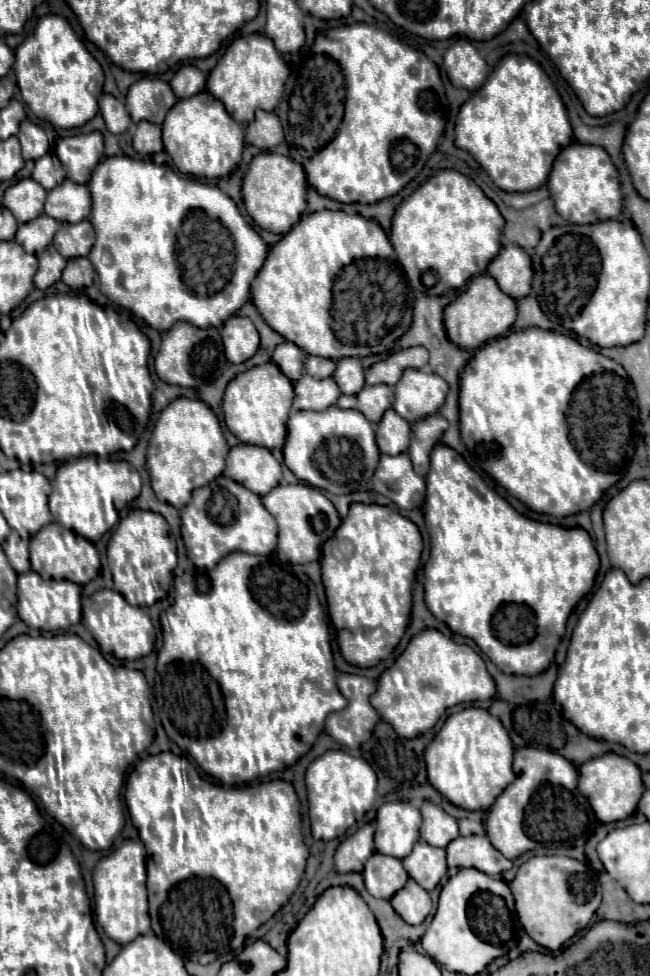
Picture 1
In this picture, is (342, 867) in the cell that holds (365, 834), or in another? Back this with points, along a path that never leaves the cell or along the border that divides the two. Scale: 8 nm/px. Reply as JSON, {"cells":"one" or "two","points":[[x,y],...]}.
{"cells":"one","points":[[348,848]]}

